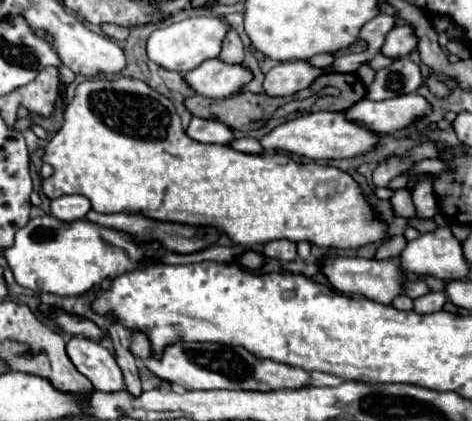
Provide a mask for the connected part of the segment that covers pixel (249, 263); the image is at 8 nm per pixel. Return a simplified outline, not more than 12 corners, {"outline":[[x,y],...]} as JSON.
{"outline":[[246,251],[240,263],[248,269],[262,265],[262,255]]}

